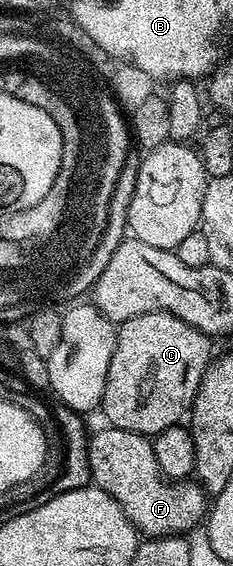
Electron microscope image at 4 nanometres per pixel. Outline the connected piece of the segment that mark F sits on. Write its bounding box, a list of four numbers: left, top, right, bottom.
[88,425,206,536]

